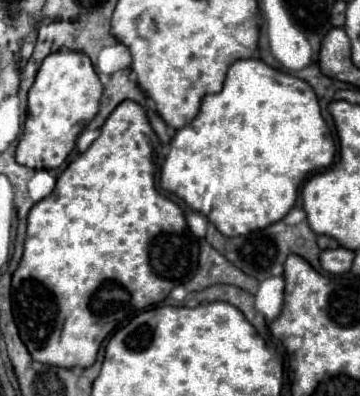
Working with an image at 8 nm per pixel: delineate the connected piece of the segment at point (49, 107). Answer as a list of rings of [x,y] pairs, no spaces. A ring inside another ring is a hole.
[[[60,50],[46,56],[28,94],[28,114],[22,138],[16,146],[16,162],[32,170],[58,168],[74,150],[78,134],[96,116],[100,96],[102,84],[86,54]]]

